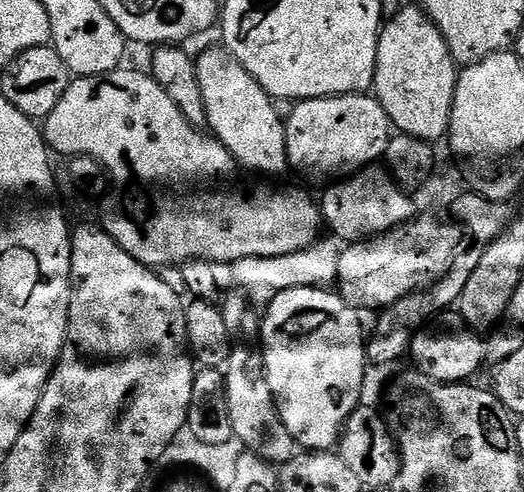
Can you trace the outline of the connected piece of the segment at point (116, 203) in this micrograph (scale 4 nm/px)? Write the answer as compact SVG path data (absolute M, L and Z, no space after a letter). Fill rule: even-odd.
M121 68L98 76L73 77L68 83L62 100L58 100L58 104L54 104L54 112L50 112L47 118L43 119L42 133L49 151L56 153L57 150L58 153L64 154L63 156L73 154L94 156L104 165L110 179L110 189L102 202L104 205L102 229L123 250L130 252L130 256L134 256L134 260L138 260L144 266L159 268L194 260L213 264L221 264L220 262L231 264L247 258L277 258L278 256L290 256L294 252L302 252L318 241L316 229L321 229L322 215L317 199L315 197L312 199L304 190L267 190L260 182L240 182L242 167L234 155L211 133L190 124L190 120L186 120L186 116L182 116L182 112L178 112L178 104L174 104L174 100L170 100L170 96L166 96L162 84L153 80L151 73L144 71L143 74L140 70Z

